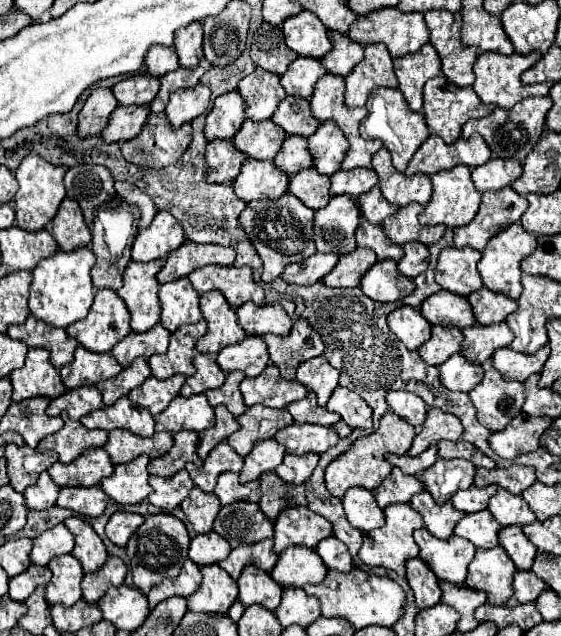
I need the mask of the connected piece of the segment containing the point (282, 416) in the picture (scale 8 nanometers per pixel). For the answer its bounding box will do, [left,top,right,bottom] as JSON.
[228,404,294,456]

